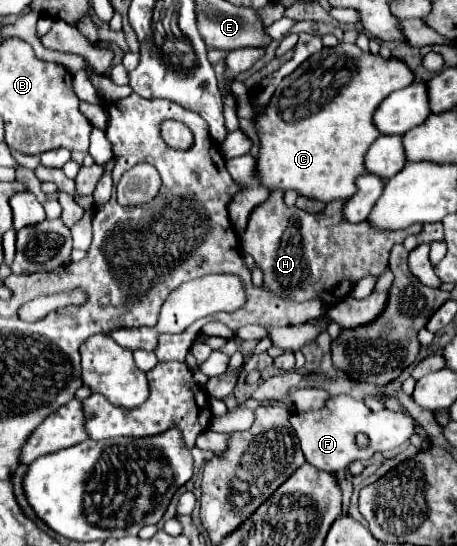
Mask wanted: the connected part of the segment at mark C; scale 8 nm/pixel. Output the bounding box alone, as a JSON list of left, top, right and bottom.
[252,42,414,204]

